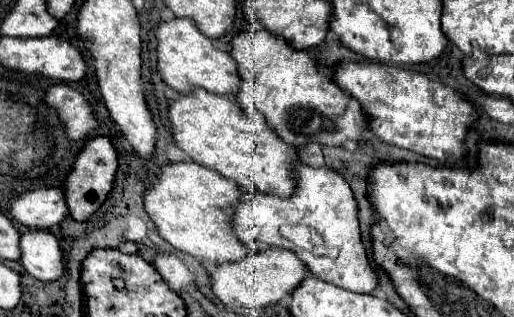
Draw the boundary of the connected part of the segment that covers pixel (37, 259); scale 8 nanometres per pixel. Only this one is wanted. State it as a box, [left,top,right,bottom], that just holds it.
[20,230,64,282]

